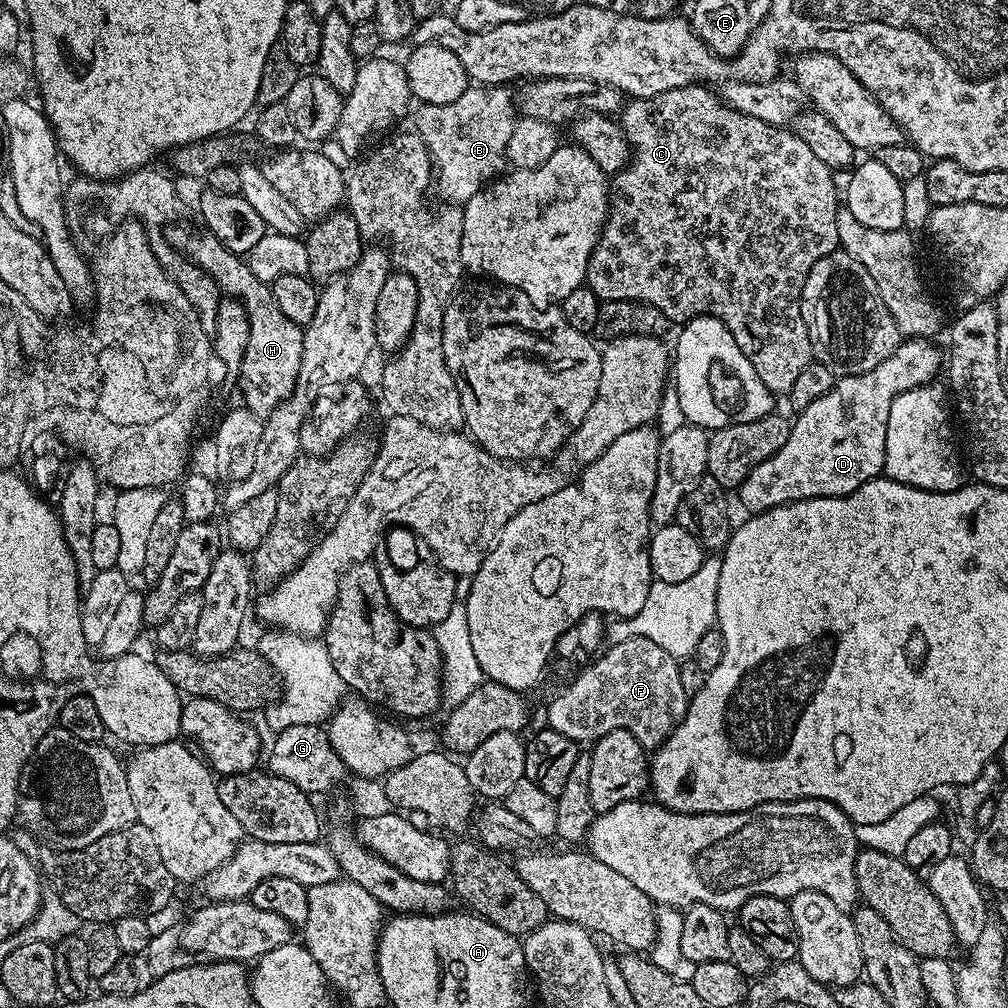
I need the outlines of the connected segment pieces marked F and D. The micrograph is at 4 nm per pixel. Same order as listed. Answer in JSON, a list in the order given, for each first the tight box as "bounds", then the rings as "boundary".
[{"bounds":[547,636,690,750],"boundary":[[[630,636],[627,640],[616,640],[613,645],[605,656],[597,655],[597,660],[561,696],[553,698],[548,708],[547,727],[577,742],[595,742],[610,734],[610,730],[626,730],[638,738],[643,748],[655,750],[688,712],[690,692],[684,689],[684,680],[676,665],[679,664],[677,657],[666,654],[662,646],[650,642],[645,636]]]},{"bounds":[738,338,942,513],"boundary":[[[904,338],[900,345],[886,358],[886,362],[878,362],[874,370],[866,370],[857,376],[842,376],[829,392],[822,394],[815,402],[810,402],[806,410],[802,410],[791,421],[790,438],[786,438],[786,446],[778,450],[766,462],[754,466],[750,474],[743,480],[738,489],[740,500],[749,509],[749,513],[765,512],[774,506],[789,504],[795,500],[809,500],[819,496],[848,496],[858,486],[868,480],[877,479],[884,471],[884,455],[886,454],[886,426],[890,418],[890,402],[898,398],[906,390],[914,390],[923,384],[933,383],[937,379],[936,371],[942,368],[942,352],[932,345],[928,338]]]}]

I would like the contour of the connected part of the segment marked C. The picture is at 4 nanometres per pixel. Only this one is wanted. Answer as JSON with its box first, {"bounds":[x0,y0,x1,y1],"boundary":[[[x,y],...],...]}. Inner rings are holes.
{"bounds":[586,84,840,394],"boundary":[[[691,84],[690,86],[682,86],[674,90],[666,90],[657,96],[647,98],[632,98],[621,107],[618,113],[618,123],[624,136],[628,139],[628,147],[632,150],[632,159],[618,173],[615,173],[610,180],[610,211],[608,220],[604,227],[600,230],[600,241],[596,243],[596,248],[592,251],[592,257],[588,263],[588,275],[586,277],[586,286],[590,290],[594,290],[597,298],[603,302],[605,300],[641,300],[650,306],[654,306],[658,310],[662,310],[662,314],[666,314],[666,318],[670,322],[687,322],[695,318],[695,316],[713,316],[718,318],[730,330],[730,334],[734,334],[734,342],[738,346],[738,350],[742,350],[742,354],[746,354],[746,358],[750,358],[750,366],[754,366],[754,374],[758,374],[758,378],[762,378],[762,386],[766,386],[766,390],[770,390],[774,394],[787,394],[790,386],[794,386],[794,381],[798,379],[798,373],[808,364],[813,363],[812,343],[810,342],[810,334],[804,325],[802,318],[802,310],[800,309],[800,299],[802,298],[802,290],[806,286],[806,278],[810,274],[810,270],[814,266],[814,262],[818,262],[822,258],[826,258],[826,254],[837,251],[840,239],[838,238],[838,222],[836,221],[836,210],[838,201],[836,201],[836,180],[832,169],[826,166],[826,162],[821,162],[814,153],[806,147],[806,142],[802,142],[802,138],[798,138],[795,132],[787,127],[779,128],[773,124],[761,122],[758,118],[750,118],[750,114],[742,114],[738,110],[734,110],[730,105],[724,103],[715,91],[711,92],[711,87],[704,84]]]}

